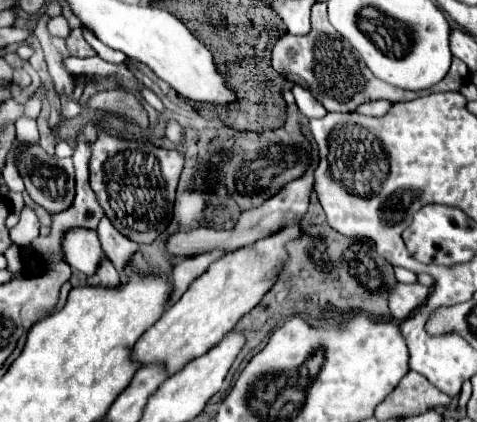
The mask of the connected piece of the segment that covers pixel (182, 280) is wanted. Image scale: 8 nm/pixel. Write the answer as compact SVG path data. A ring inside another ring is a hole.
M215 249L212 252L196 257L184 258L175 265L172 273L173 291L167 301L167 306L173 305L185 293L190 283L203 274L211 263L224 256Z

